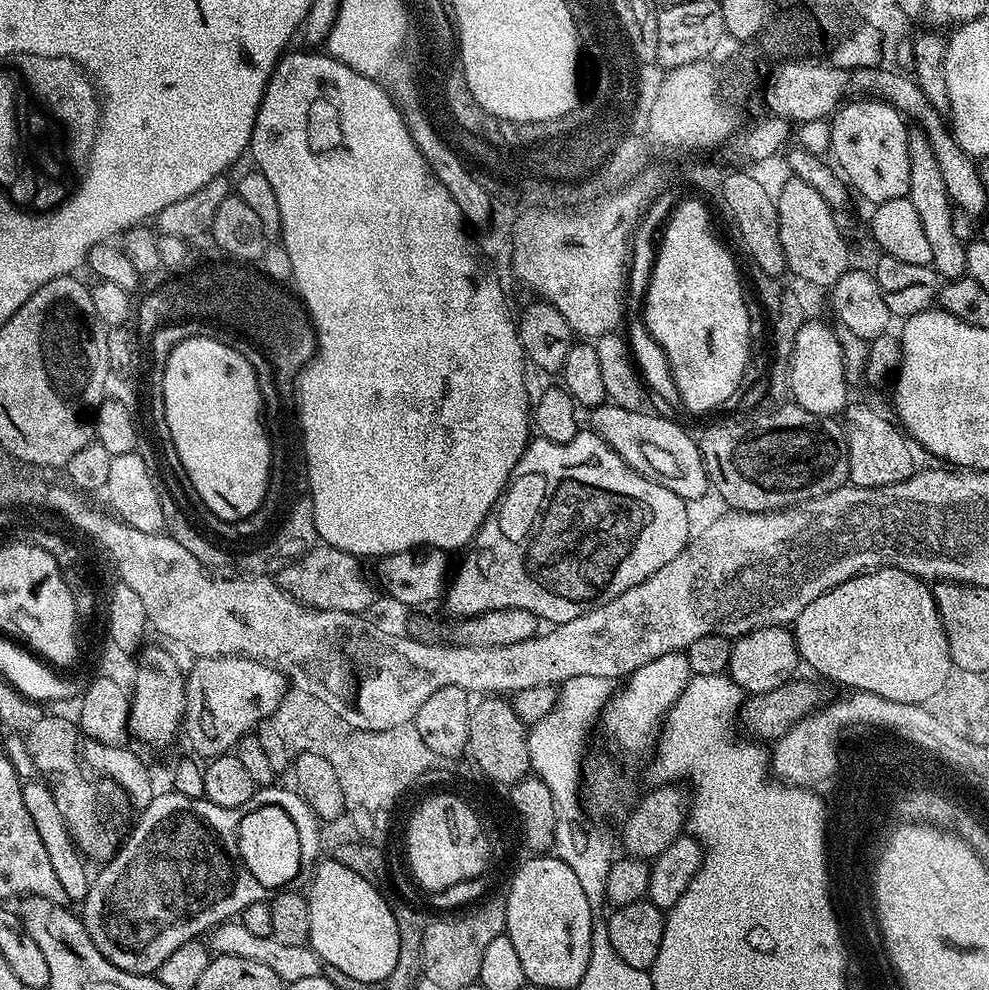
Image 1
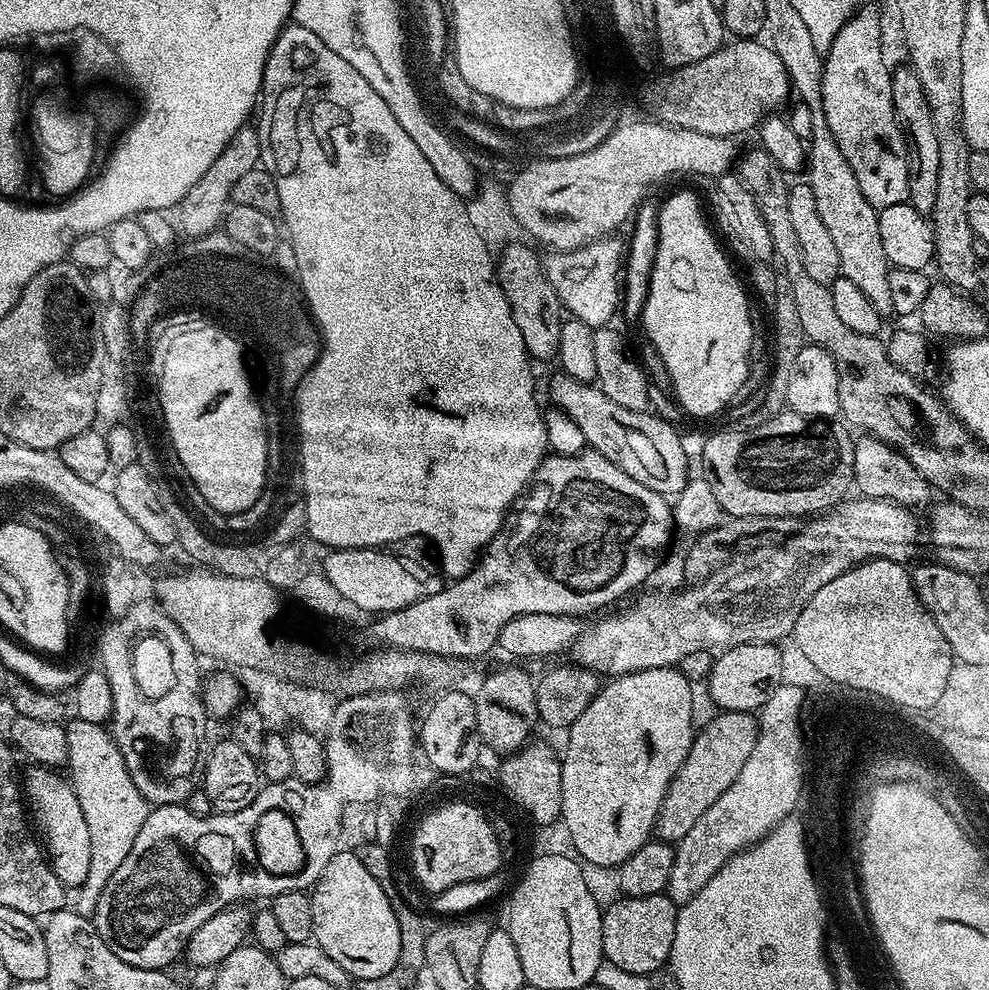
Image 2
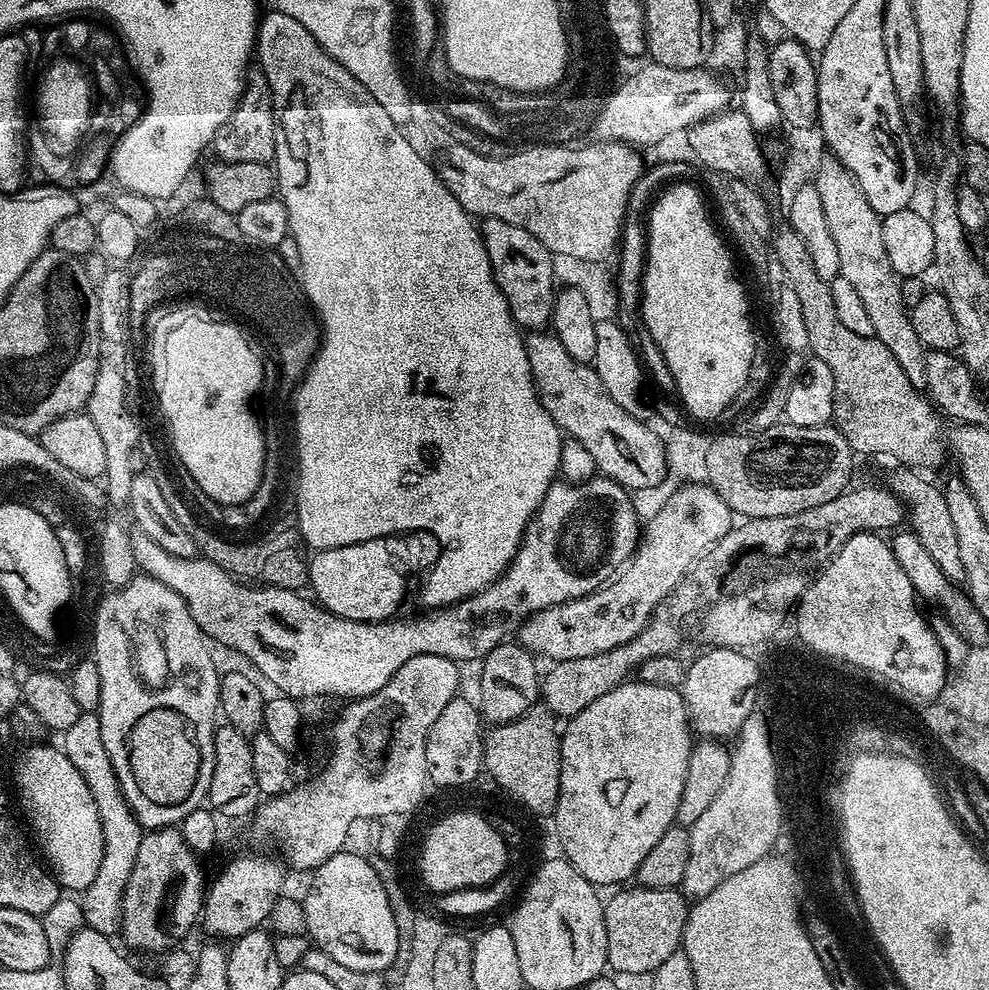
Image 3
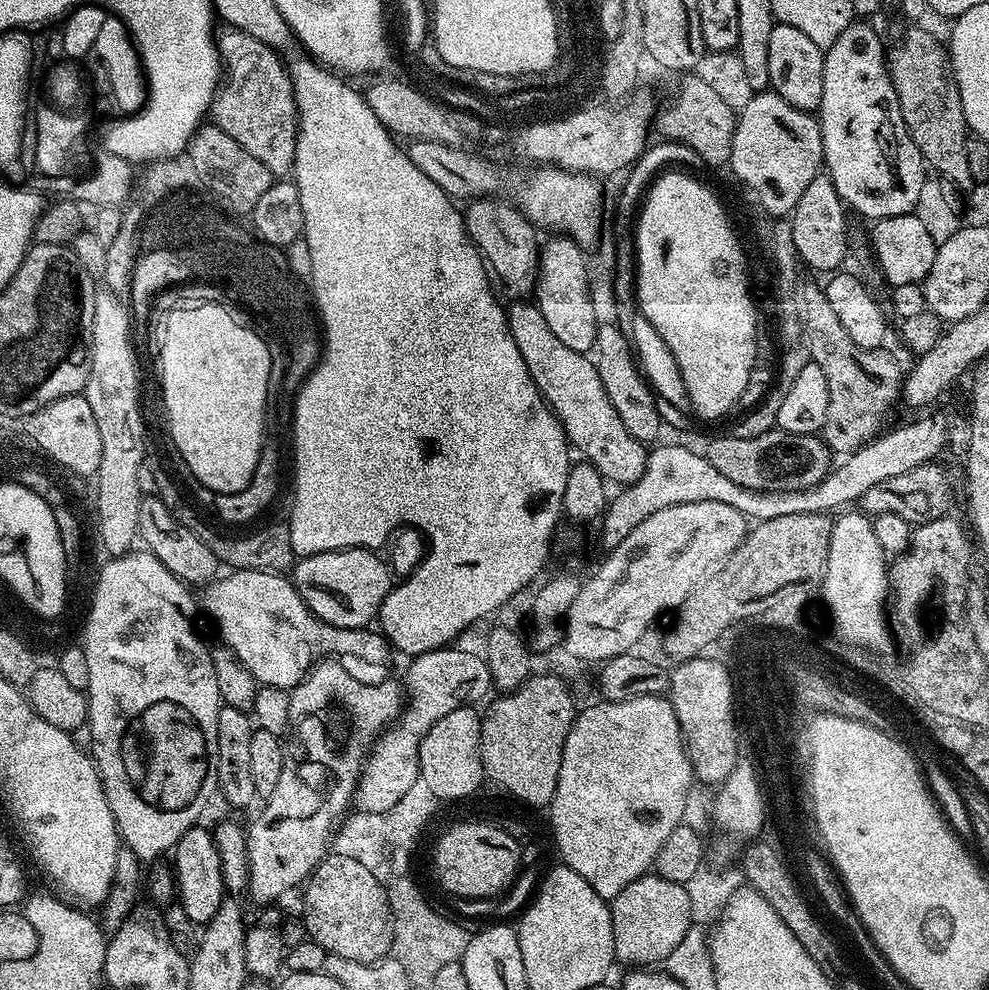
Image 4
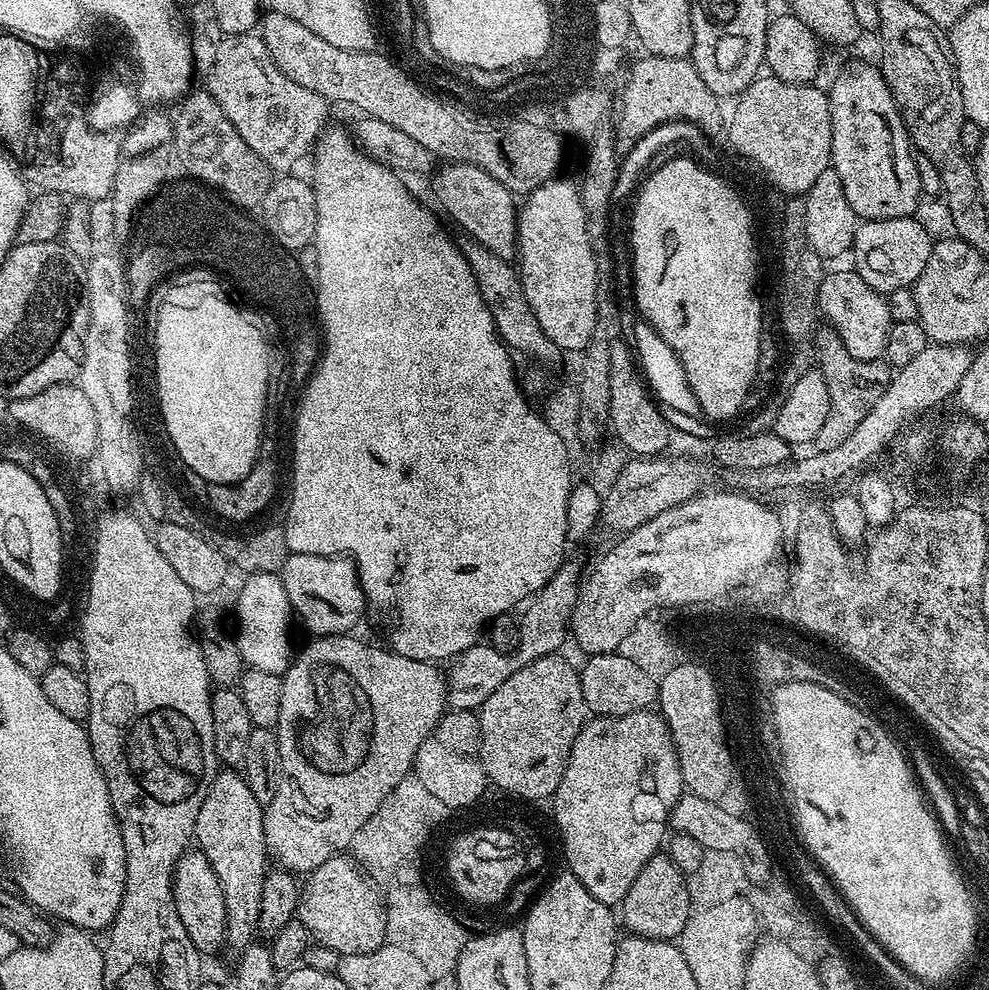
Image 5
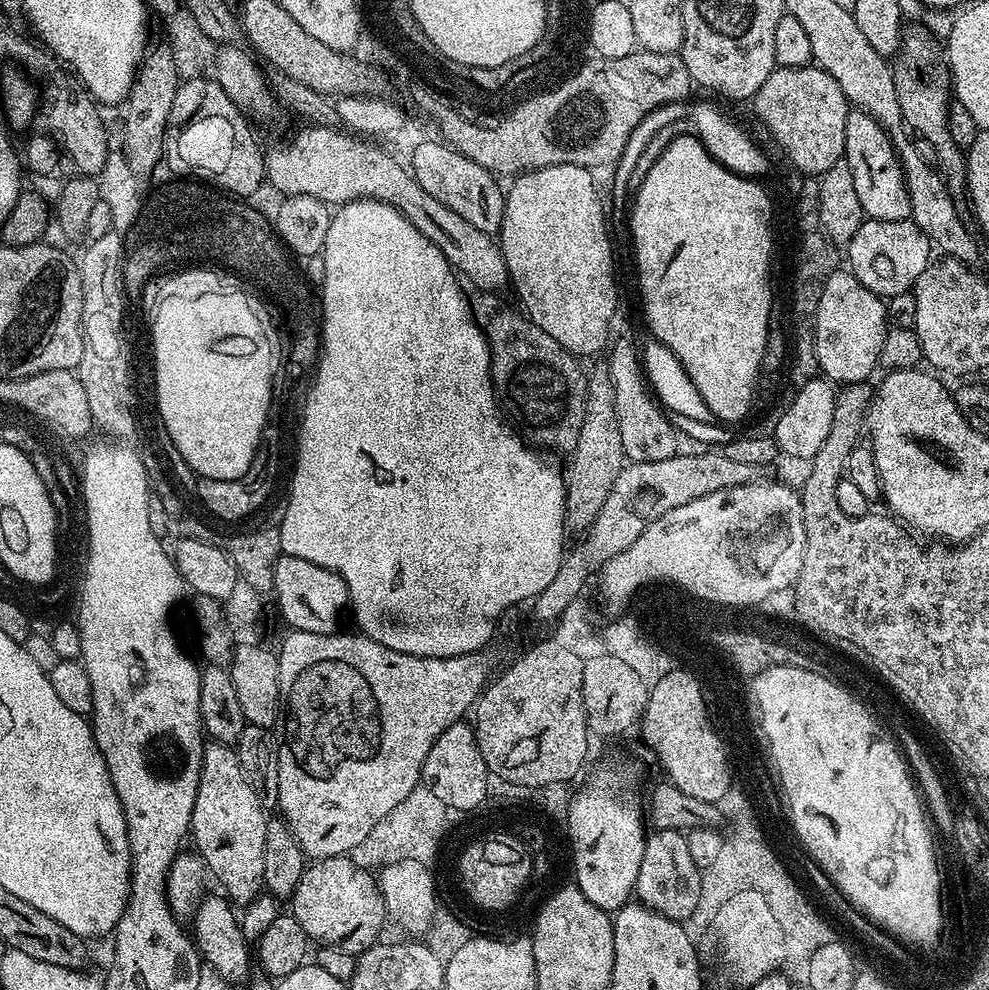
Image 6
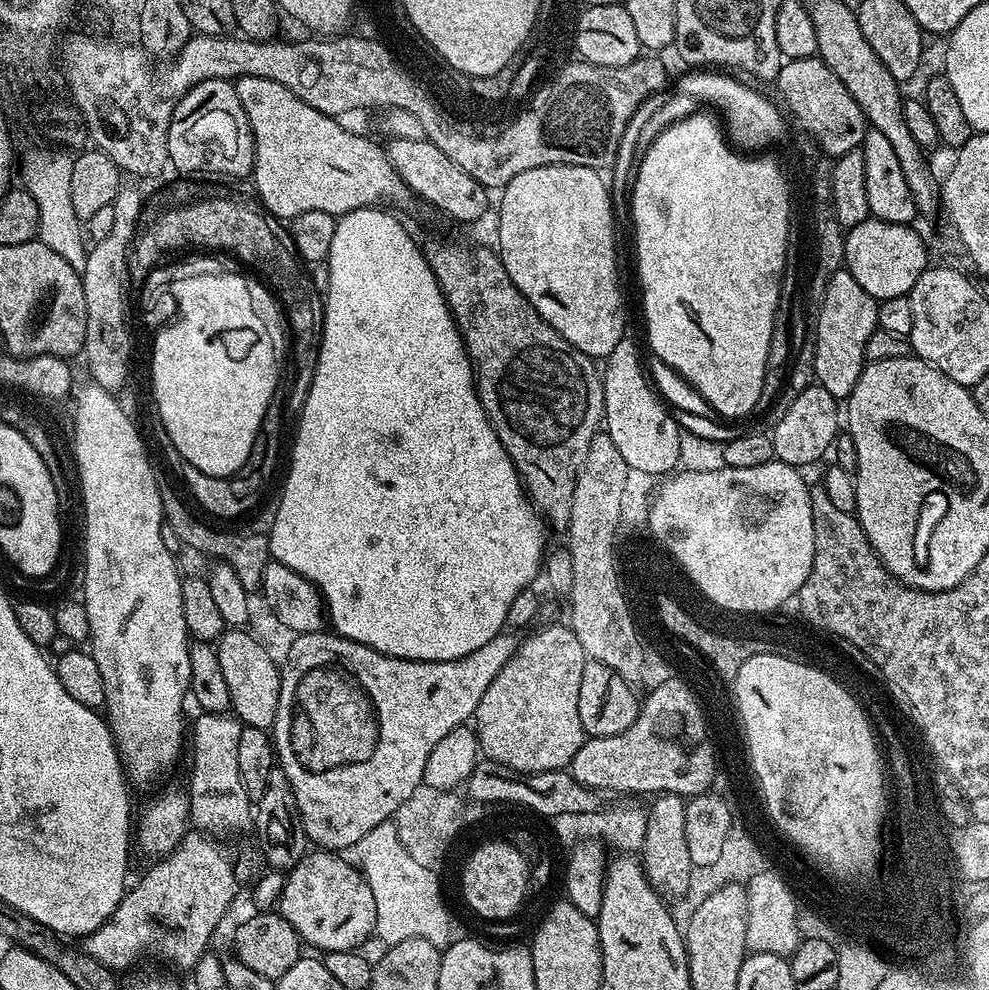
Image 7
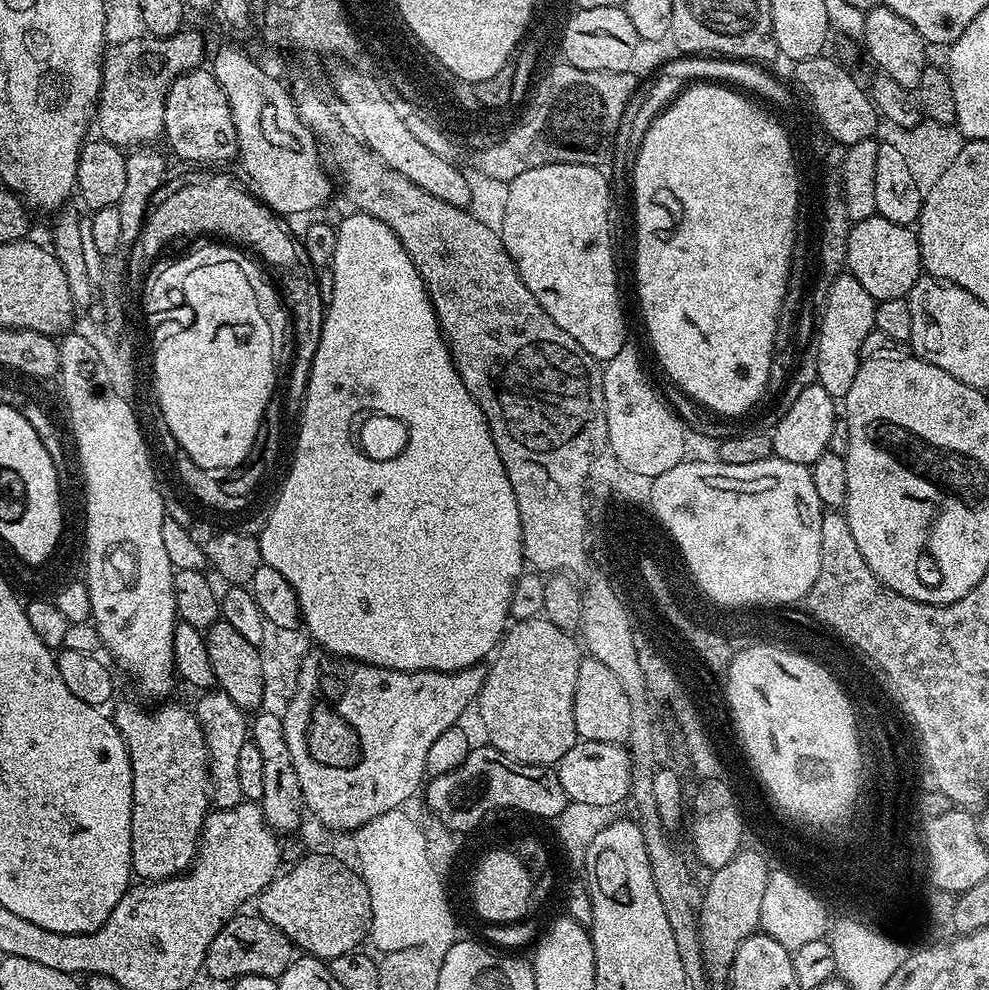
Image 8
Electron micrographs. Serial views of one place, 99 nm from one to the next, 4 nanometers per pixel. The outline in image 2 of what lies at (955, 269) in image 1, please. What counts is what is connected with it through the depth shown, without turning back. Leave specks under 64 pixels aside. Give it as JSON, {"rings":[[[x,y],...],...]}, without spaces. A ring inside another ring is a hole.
{"rings":[[[911,66],[893,69],[892,101],[894,118],[900,123],[906,146],[906,166],[908,167],[908,199],[920,212],[931,213],[938,198],[938,134],[934,134],[934,118],[930,115],[930,102],[926,102],[922,81]]]}

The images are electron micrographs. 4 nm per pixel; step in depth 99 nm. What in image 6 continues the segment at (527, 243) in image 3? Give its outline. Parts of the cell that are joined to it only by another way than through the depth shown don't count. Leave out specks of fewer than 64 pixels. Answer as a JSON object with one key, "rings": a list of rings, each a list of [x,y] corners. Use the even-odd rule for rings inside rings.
{"rings":[[[439,139],[436,140],[428,140],[425,144],[418,145],[412,152],[410,171],[418,186],[422,186],[426,194],[434,194],[434,198],[438,198],[442,206],[450,206],[454,214],[478,226],[478,230],[499,233],[500,223],[504,217],[506,195],[505,189],[503,187],[500,189],[501,181],[493,173],[478,166],[478,162],[470,162],[470,158],[466,158],[455,148]]]}

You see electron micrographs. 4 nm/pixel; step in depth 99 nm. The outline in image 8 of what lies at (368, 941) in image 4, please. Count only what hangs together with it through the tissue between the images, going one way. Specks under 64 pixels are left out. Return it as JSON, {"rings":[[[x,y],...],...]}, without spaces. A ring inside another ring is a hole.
{"rings":[[[308,854],[305,860],[300,860],[288,876],[277,875],[276,879],[269,882],[258,897],[259,915],[270,921],[282,934],[286,934],[297,945],[304,947],[305,953],[311,954],[325,962],[333,960],[338,954],[355,952],[361,947],[360,944],[369,935],[372,927],[372,907],[370,906],[370,894],[366,890],[366,882],[362,880],[342,862],[326,854],[316,856]]]}

